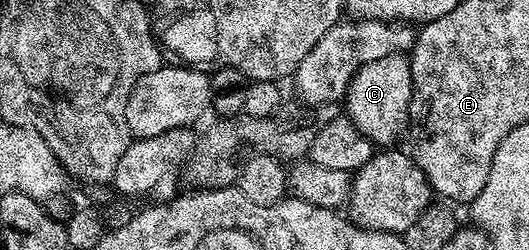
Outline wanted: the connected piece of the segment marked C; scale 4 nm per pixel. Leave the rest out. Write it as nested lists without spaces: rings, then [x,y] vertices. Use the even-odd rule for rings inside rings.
[[[395,54],[363,66],[350,81],[343,103],[347,117],[357,125],[358,131],[374,146],[387,149],[396,146],[398,144],[396,142],[402,136],[404,138],[410,130],[413,95],[414,87],[412,85],[410,60],[404,54]]]

